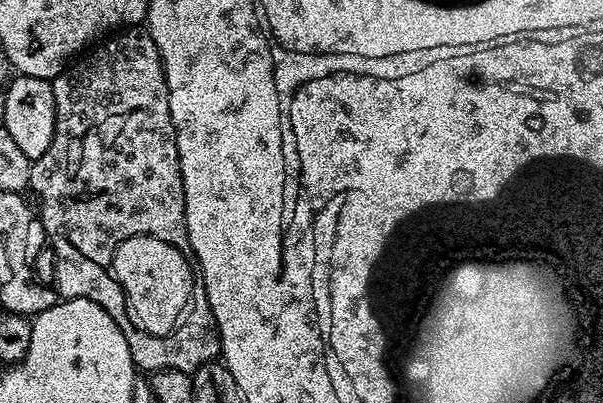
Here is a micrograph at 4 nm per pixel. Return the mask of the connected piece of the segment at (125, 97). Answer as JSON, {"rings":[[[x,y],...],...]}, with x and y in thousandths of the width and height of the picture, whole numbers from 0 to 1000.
{"rings":[[[234,65],[202,77],[143,127],[85,206],[95,266],[91,333],[85,362],[78,362],[78,382],[50,404],[48,467],[68,494],[65,556],[75,563],[81,605],[95,633],[95,667],[88,685],[95,692],[91,722],[96,737],[101,744],[144,739],[171,759],[197,819],[204,819],[222,906],[229,916],[242,913],[234,916],[242,926],[282,913],[318,928],[337,906],[355,901],[367,881],[367,831],[350,779],[343,730],[320,734],[320,754],[313,754],[313,764],[327,764],[327,774],[313,774],[307,814],[300,814],[287,844],[254,844],[254,834],[240,834],[240,824],[214,814],[214,794],[207,794],[207,749],[201,754],[201,725],[187,725],[187,705],[181,705],[181,685],[174,685],[174,645],[181,645],[181,625],[187,625],[187,605],[194,605],[201,586],[214,586],[214,576],[267,576],[267,586],[280,586],[287,605],[300,605],[300,566],[310,568],[303,442],[290,313],[284,303],[277,194],[254,87]]]}

